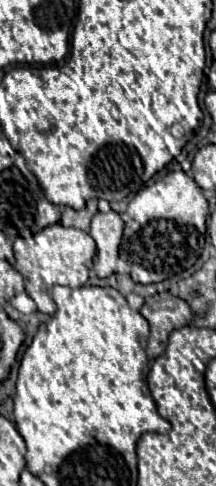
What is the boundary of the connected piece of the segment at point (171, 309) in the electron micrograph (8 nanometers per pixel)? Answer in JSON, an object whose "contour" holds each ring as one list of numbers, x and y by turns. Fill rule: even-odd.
{"contour":[[161,291,149,297,139,309,139,313,149,321,149,327,151,327,151,333,147,339,149,359,155,359,165,351,167,337,173,329,185,327,193,319,189,305,183,299,171,295,169,291]]}

